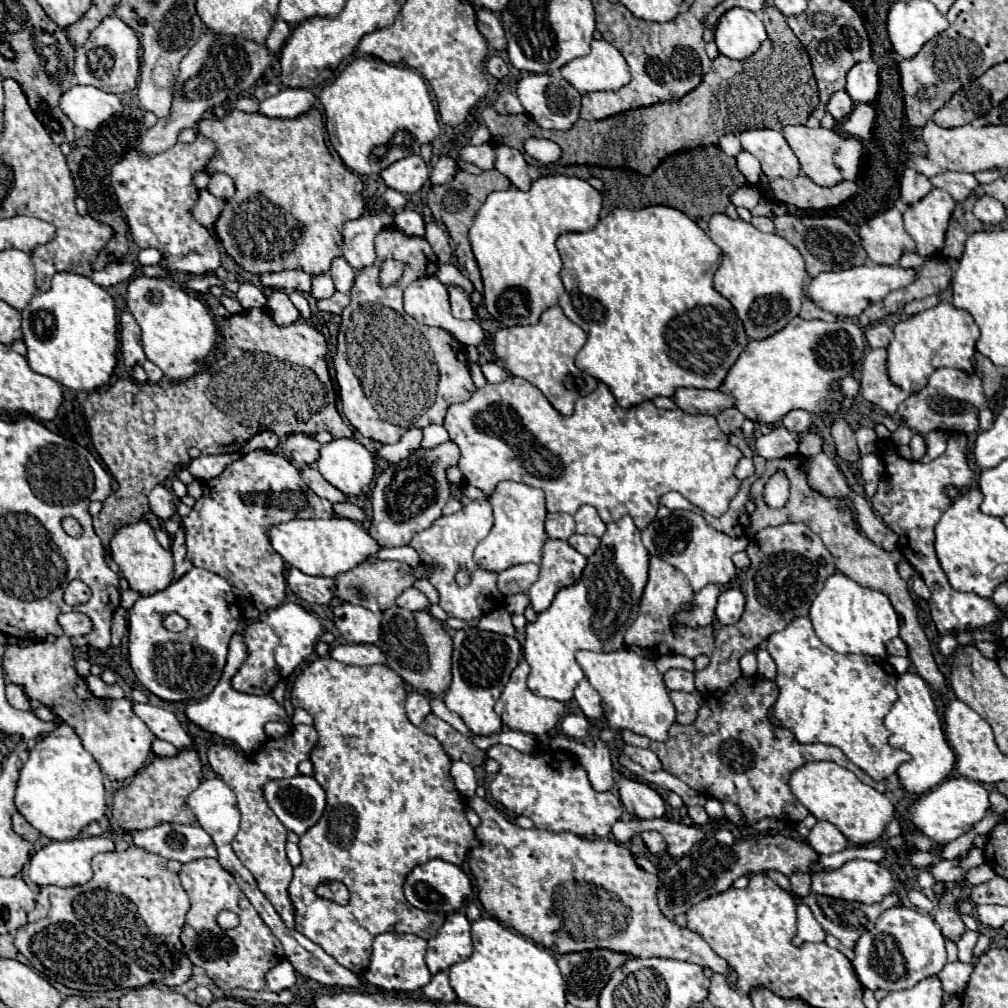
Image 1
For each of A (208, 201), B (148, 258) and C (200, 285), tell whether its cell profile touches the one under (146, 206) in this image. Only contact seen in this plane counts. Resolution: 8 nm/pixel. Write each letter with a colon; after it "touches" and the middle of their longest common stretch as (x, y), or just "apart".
A: touches (199, 222)
B: touches (154, 248)
C: touches (201, 275)

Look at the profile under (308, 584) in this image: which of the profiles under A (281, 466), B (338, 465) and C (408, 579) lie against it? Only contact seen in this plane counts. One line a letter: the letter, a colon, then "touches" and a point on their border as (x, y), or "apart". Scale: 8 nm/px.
A: touches (285, 578)
B: apart
C: touches (332, 589)

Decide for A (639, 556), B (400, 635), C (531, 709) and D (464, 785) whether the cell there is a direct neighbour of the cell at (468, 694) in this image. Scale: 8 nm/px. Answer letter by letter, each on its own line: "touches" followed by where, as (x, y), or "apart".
A: touches (521, 651)
B: touches (450, 664)
C: touches (501, 693)
D: apart

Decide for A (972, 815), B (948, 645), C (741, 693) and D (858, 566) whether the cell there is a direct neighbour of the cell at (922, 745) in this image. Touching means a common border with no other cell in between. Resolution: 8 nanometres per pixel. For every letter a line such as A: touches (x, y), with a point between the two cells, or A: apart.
A: touches (936, 786)
B: apart
C: touches (898, 780)
D: touches (924, 680)

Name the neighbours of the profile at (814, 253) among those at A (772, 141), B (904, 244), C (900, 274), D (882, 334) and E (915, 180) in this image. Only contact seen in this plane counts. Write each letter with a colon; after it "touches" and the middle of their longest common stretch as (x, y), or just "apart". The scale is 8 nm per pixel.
A: apart
B: touches (862, 245)
C: touches (838, 270)
D: apart
E: apart

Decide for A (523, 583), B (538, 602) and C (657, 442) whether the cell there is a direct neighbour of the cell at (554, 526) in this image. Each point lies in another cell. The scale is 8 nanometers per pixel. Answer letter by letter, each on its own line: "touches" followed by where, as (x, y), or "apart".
A: apart
B: touches (558, 538)
C: touches (560, 511)

